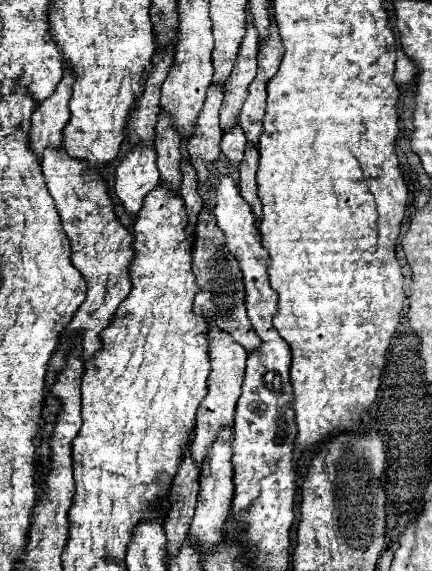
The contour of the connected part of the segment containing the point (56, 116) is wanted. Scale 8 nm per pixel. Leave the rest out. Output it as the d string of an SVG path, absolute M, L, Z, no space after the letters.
M65 64L63 80L57 84L55 92L37 104L31 116L31 148L41 158L47 146L61 146L63 128L71 118L69 96L73 86L73 68Z

